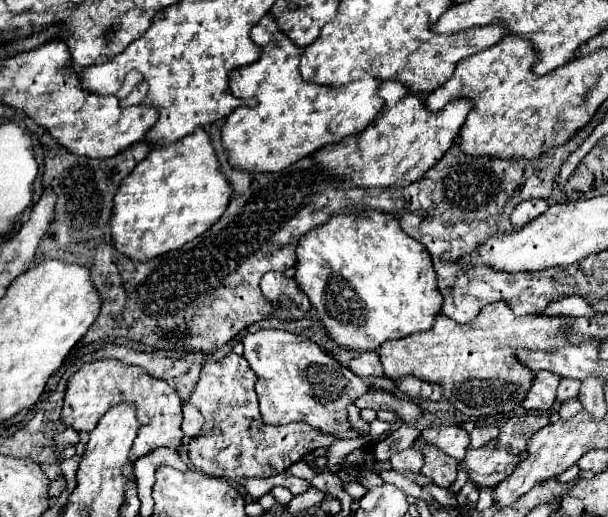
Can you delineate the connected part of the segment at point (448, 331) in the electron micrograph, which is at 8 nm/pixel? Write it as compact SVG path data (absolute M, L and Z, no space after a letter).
M503 301L499 303L489 303L485 305L475 319L469 323L457 323L449 319L447 315L435 317L435 325L429 331L407 335L401 339L391 339L385 341L377 353L381 357L383 373L389 379L401 379L407 375L413 375L417 379L429 381L429 383L439 383L445 391L445 397L451 403L459 403L459 409L463 415L469 417L485 417L485 415L495 415L495 413L511 413L517 405L521 405L529 385L533 371L521 365L515 357L517 347L525 349L543 349L551 351L557 347L563 347L567 341L563 337L563 319L561 317L547 317L547 315L523 315L517 317Z

